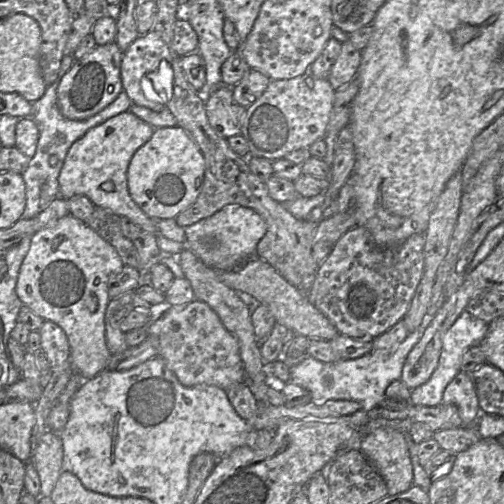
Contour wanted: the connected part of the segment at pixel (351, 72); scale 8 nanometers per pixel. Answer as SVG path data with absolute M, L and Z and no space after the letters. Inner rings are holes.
M350 41L341 43L341 51L331 67L328 81L336 91L349 84L357 75L361 63L361 51Z

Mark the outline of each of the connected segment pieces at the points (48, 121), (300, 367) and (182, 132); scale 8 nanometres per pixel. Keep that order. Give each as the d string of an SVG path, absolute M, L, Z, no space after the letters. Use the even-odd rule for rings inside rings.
M65 54L62 59L60 72L57 79L51 85L48 85L44 95L32 103L33 114L32 118L35 120L40 137L37 144L37 149L34 156L31 158L27 168L22 172L23 178L26 178L26 196L30 196L31 187L33 187L33 180L40 179L40 187L44 183L50 187L50 194L59 196L58 177L63 167L65 158L70 147L80 139L91 128L104 123L106 120L114 117L122 112L128 111L132 104L128 94L122 90L118 97L103 110L97 114L83 120L74 120L65 117L58 105L57 90L64 75L70 70L75 62L75 57L72 54Z
M425 324L410 333L400 344L389 349L372 350L356 359L339 360L326 363L308 355L303 361L291 368L290 381L308 390L312 402L326 400L352 400L361 403L364 408L373 408L385 398L387 387L399 380L406 357L423 335Z
M179 125L154 130L152 137L133 155L127 170L129 194L143 212L153 219L175 218L197 199L204 181L205 160L189 133Z

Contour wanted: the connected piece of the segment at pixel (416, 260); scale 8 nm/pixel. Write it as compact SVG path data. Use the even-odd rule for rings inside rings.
M362 226L347 231L319 265L308 294L338 333L360 341L372 341L405 316L424 273L424 234L410 236L397 246L377 247Z

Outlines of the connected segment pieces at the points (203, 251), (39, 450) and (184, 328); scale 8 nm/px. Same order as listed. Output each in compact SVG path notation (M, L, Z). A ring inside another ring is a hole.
M229 204L184 229L186 246L205 265L215 270L232 271L256 256L257 244L266 233L266 223L253 209Z
M47 430L33 451L31 462L40 479L40 496L49 497L62 472L63 444L60 433Z
M199 299L182 305L167 305L167 309L147 327L148 335L159 339L159 354L167 366L186 387L213 385L228 390L246 382L245 367L237 338L231 334L217 313Z

